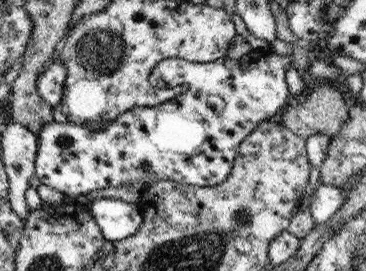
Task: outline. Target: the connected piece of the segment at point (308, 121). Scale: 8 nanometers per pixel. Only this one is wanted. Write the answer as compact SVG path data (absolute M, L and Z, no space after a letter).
M309 82L307 93L308 98L322 100L308 100L303 105L288 104L280 122L304 140L314 133L326 133L330 140L334 139L349 117L349 106L344 102L338 88L327 83Z

